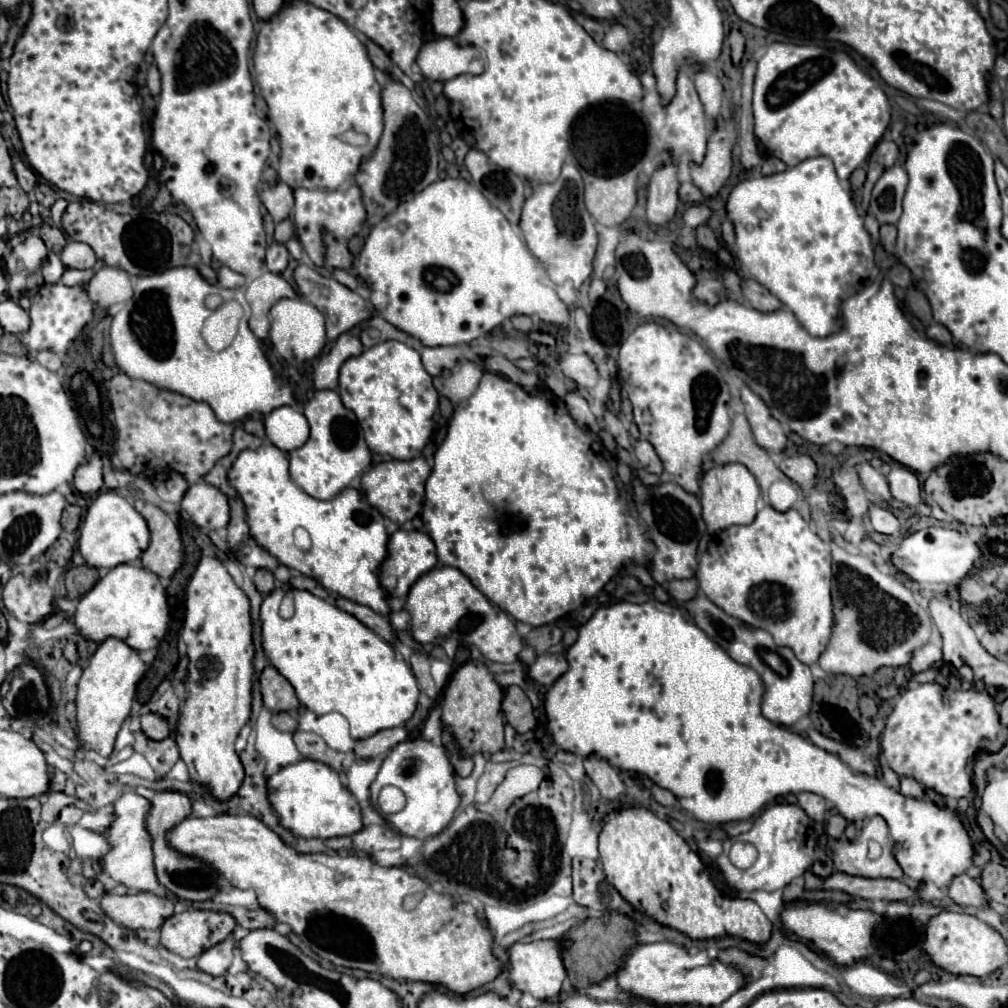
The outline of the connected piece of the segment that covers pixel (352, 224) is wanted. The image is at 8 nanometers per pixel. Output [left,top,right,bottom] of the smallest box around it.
[294,183,366,267]

